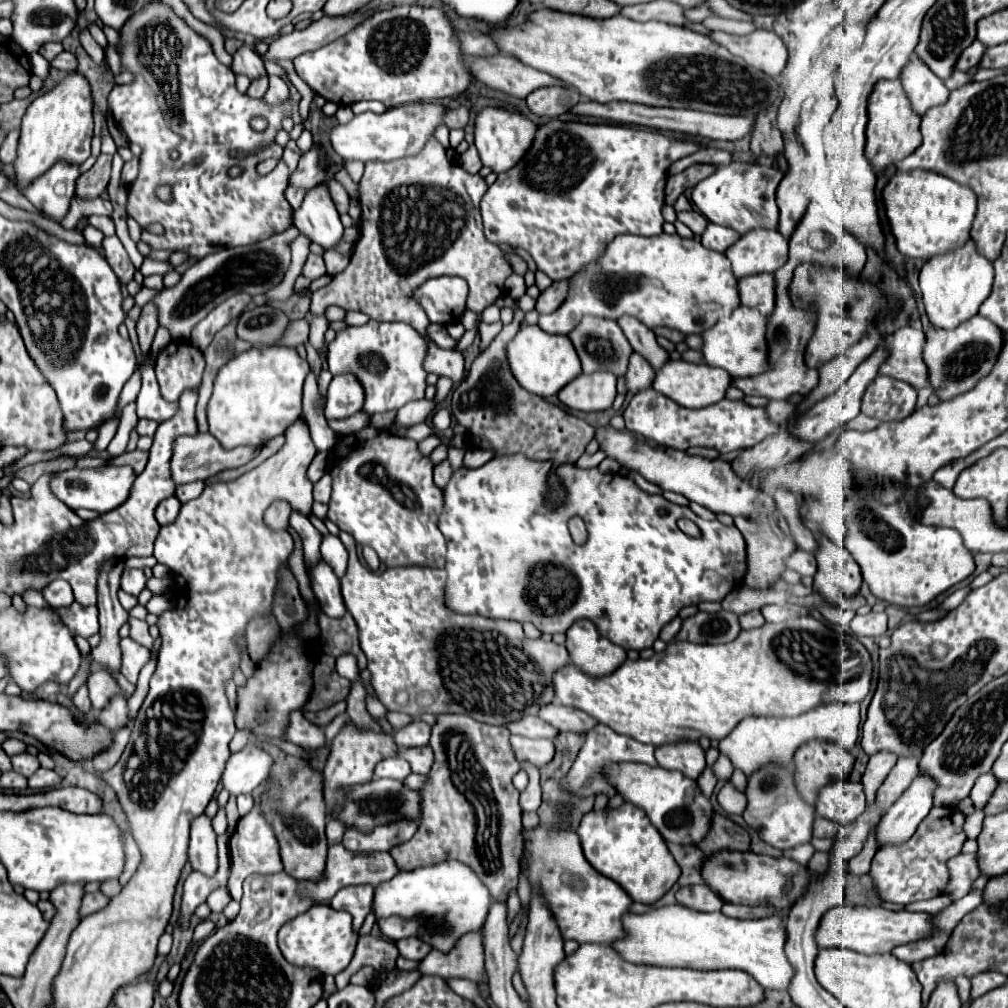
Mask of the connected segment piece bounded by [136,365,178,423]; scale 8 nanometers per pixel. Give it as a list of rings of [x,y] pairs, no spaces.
[[[144,365],[144,369],[142,369],[142,389],[138,393],[136,405],[138,405],[138,417],[140,419],[152,419],[156,423],[170,419],[178,409],[176,403],[168,403],[160,395],[152,365]]]

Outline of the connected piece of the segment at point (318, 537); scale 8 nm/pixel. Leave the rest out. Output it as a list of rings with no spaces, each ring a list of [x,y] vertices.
[[[292,513],[290,517],[290,527],[300,535],[302,539],[302,547],[304,547],[304,565],[310,571],[312,567],[318,565],[320,557],[320,543],[322,543],[322,533],[310,523],[310,519],[306,519],[300,513]]]

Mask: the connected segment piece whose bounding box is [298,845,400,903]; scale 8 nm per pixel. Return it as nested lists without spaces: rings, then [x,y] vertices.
[[[334,845],[328,849],[328,859],[326,859],[326,867],[324,867],[324,875],[318,881],[298,881],[298,895],[312,899],[314,903],[322,903],[334,897],[334,893],[342,887],[348,885],[378,885],[382,881],[392,879],[398,873],[398,865],[394,863],[390,853],[350,853],[348,849],[344,849],[342,845]]]

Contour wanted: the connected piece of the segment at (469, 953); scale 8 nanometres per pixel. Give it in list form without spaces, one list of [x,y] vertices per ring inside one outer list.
[[[482,929],[474,933],[466,933],[466,937],[460,937],[448,953],[442,953],[438,949],[432,949],[428,957],[420,961],[418,967],[424,975],[438,975],[442,979],[448,977],[460,977],[479,982],[484,979],[484,937]]]

